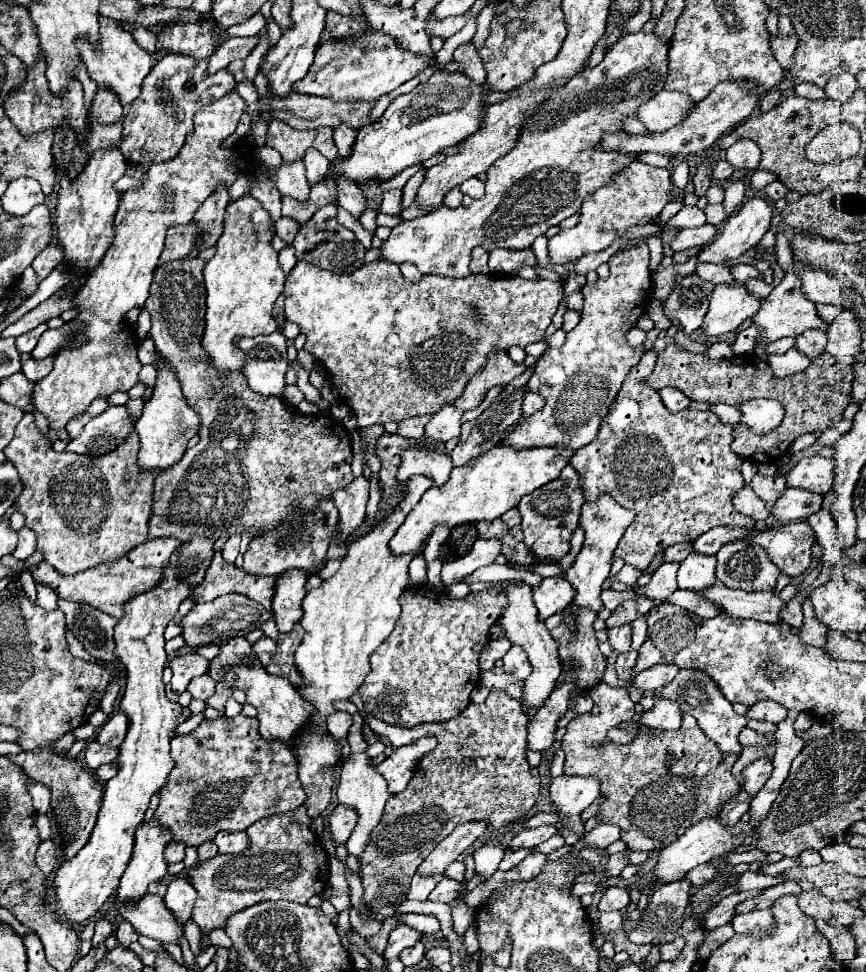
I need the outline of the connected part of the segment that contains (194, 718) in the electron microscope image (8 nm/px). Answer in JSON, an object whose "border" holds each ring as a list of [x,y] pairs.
{"border":[[[198,713],[198,715],[190,715],[190,717],[188,717],[180,727],[178,727],[178,733],[188,733],[188,731],[196,729],[204,719],[206,719],[206,717],[204,717],[202,713]]]}

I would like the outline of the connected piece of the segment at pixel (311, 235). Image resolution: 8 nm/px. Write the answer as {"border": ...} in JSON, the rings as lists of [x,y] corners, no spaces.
{"border":[[[336,205],[322,207],[314,215],[314,219],[300,229],[300,233],[296,235],[292,245],[296,249],[296,257],[298,259],[308,261],[308,263],[312,263],[312,265],[316,265],[320,269],[328,269],[328,271],[338,273],[338,275],[350,275],[352,271],[362,267],[366,251],[364,251],[362,243],[356,239],[356,235],[352,231],[344,229],[342,225],[338,225],[336,211],[338,211]]]}

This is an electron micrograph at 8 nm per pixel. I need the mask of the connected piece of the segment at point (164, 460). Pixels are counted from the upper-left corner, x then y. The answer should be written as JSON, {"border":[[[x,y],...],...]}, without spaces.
{"border":[[[156,353],[156,385],[150,401],[144,403],[142,417],[136,423],[136,431],[140,437],[140,451],[138,451],[138,467],[142,471],[166,471],[174,463],[180,461],[180,457],[186,451],[186,443],[190,437],[198,433],[198,417],[194,411],[190,411],[186,399],[180,395],[180,383],[176,379],[174,369],[162,359],[160,353]]]}

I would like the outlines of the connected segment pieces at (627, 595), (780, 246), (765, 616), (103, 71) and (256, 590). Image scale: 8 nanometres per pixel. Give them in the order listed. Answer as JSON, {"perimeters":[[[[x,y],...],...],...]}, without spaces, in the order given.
{"perimeters":[[[[604,589],[604,591],[602,591],[602,603],[604,603],[604,607],[610,609],[610,611],[614,611],[622,601],[632,599],[632,597],[634,597],[632,591],[614,591],[614,589]]],[[[783,231],[776,234],[775,254],[777,261],[784,271],[784,279],[780,281],[780,285],[774,287],[774,291],[762,301],[760,311],[752,317],[754,323],[760,325],[762,335],[766,341],[776,341],[782,337],[796,337],[808,329],[820,329],[820,331],[828,331],[830,323],[822,321],[816,313],[816,305],[812,301],[808,301],[802,291],[800,291],[800,283],[798,283],[798,275],[794,273],[793,252]]],[[[716,581],[714,585],[698,591],[704,599],[714,603],[720,611],[736,619],[756,619],[766,623],[778,623],[778,613],[784,603],[778,599],[778,593],[748,593],[742,589],[730,589],[724,583]]],[[[100,15],[98,23],[100,23],[100,39],[96,43],[90,43],[82,35],[82,37],[78,37],[76,47],[80,51],[80,57],[82,57],[84,65],[88,67],[88,75],[98,85],[110,87],[110,91],[114,91],[122,99],[122,105],[130,105],[138,97],[142,81],[150,73],[156,57],[146,53],[146,51],[142,51],[142,47],[138,47],[138,43],[134,41],[132,33],[124,31],[118,21],[106,19],[106,17]]],[[[222,550],[214,554],[214,561],[206,571],[206,579],[202,581],[202,587],[198,587],[198,591],[194,591],[194,599],[198,601],[212,601],[220,595],[226,593],[242,593],[254,601],[258,601],[260,605],[264,605],[264,609],[272,611],[272,595],[276,589],[276,577],[260,577],[260,575],[252,575],[244,569],[238,569],[234,563],[226,563],[222,557]]]]}

